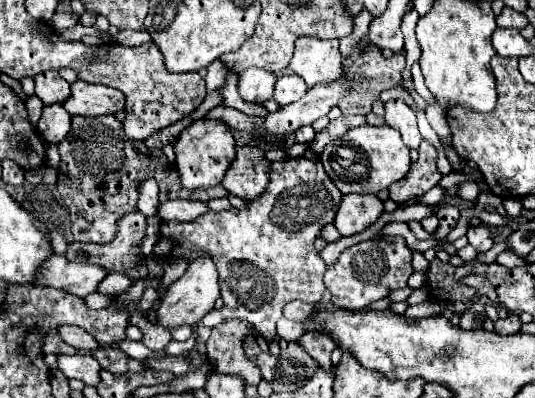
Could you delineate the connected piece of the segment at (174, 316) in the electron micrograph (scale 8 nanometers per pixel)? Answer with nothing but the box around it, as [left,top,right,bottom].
[158,255,220,329]

